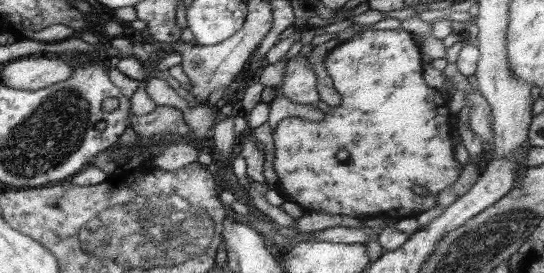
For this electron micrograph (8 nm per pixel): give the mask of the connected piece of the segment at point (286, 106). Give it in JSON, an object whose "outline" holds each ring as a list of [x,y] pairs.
{"outline":[[[280,92],[276,94],[276,98],[270,102],[270,112],[268,112],[268,132],[274,134],[274,128],[278,126],[280,120],[284,118],[302,118],[302,120],[308,120],[308,122],[320,122],[324,118],[322,112],[318,112],[316,106],[312,104],[296,104],[296,102],[290,102],[288,98],[284,98]]]}

